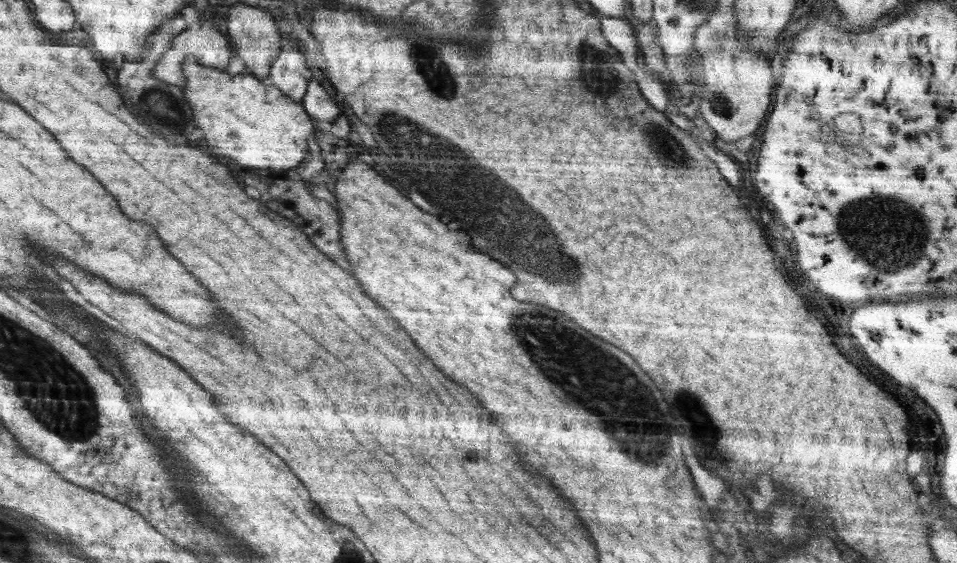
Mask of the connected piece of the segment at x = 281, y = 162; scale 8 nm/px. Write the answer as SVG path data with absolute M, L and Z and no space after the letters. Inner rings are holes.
M188 55L183 62L185 86L182 87L185 99L194 112L194 122L202 128L204 138L214 148L214 152L224 154L247 169L288 171L296 168L309 149L314 146L316 120L311 119L299 102L290 99L274 85L266 85L252 74L232 76L223 69L202 66L195 56Z

